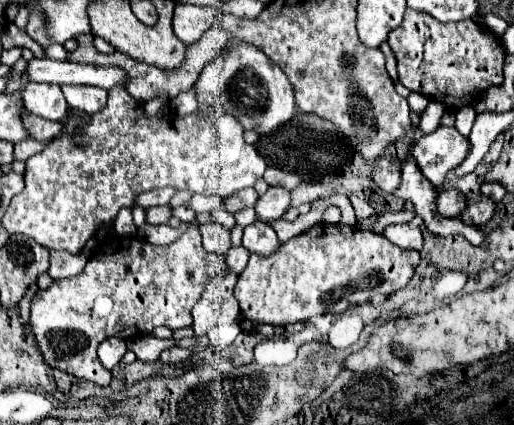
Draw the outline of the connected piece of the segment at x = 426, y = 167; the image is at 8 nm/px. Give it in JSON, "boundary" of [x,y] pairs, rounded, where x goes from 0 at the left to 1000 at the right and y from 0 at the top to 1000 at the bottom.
{"boundary":[[[852,296],[840,315],[813,325],[802,339],[802,367],[817,405],[840,428],[860,433],[868,409],[891,395],[914,358],[914,329],[887,301]]]}

